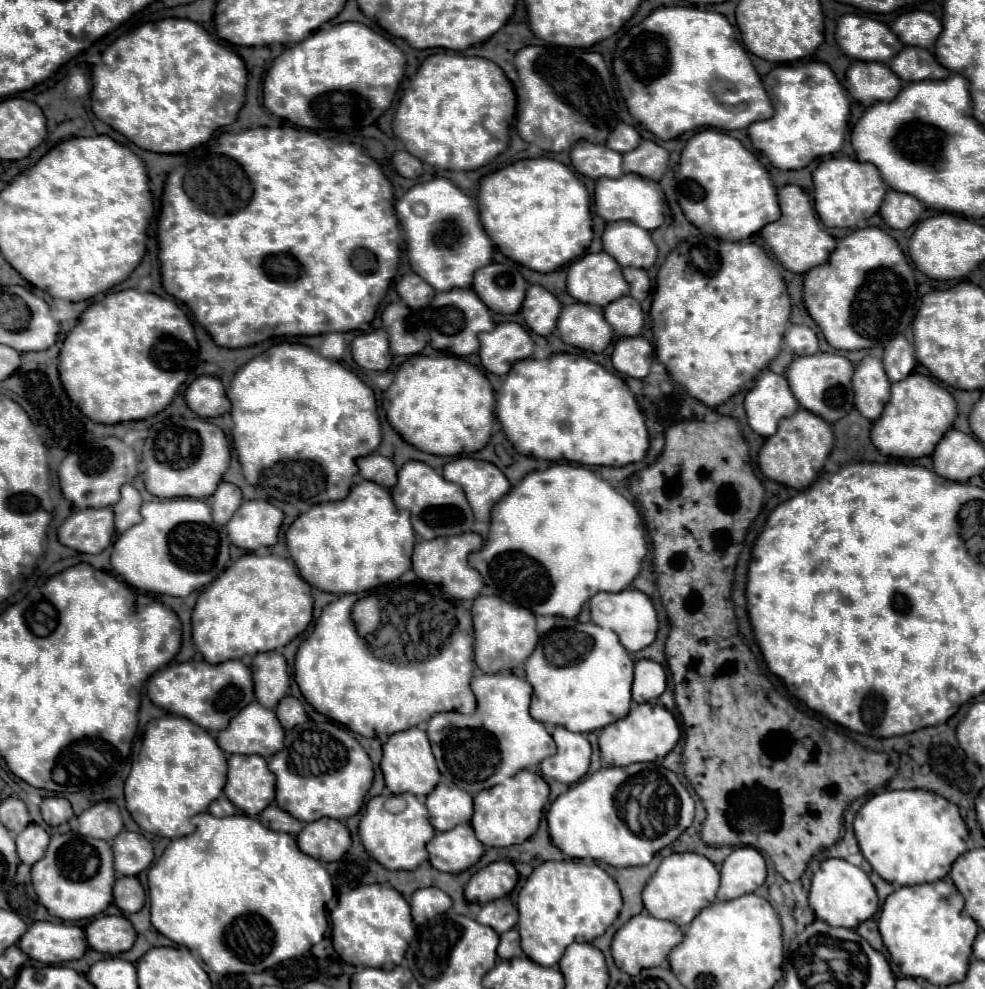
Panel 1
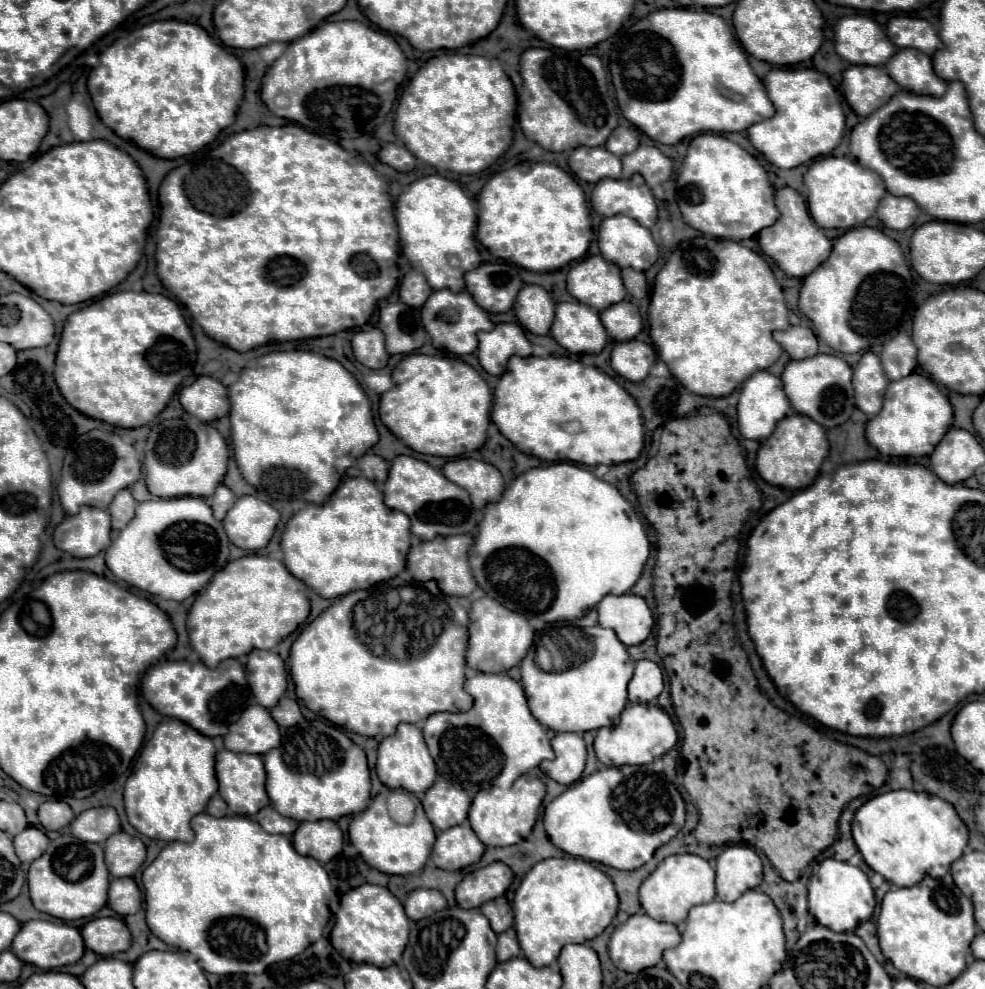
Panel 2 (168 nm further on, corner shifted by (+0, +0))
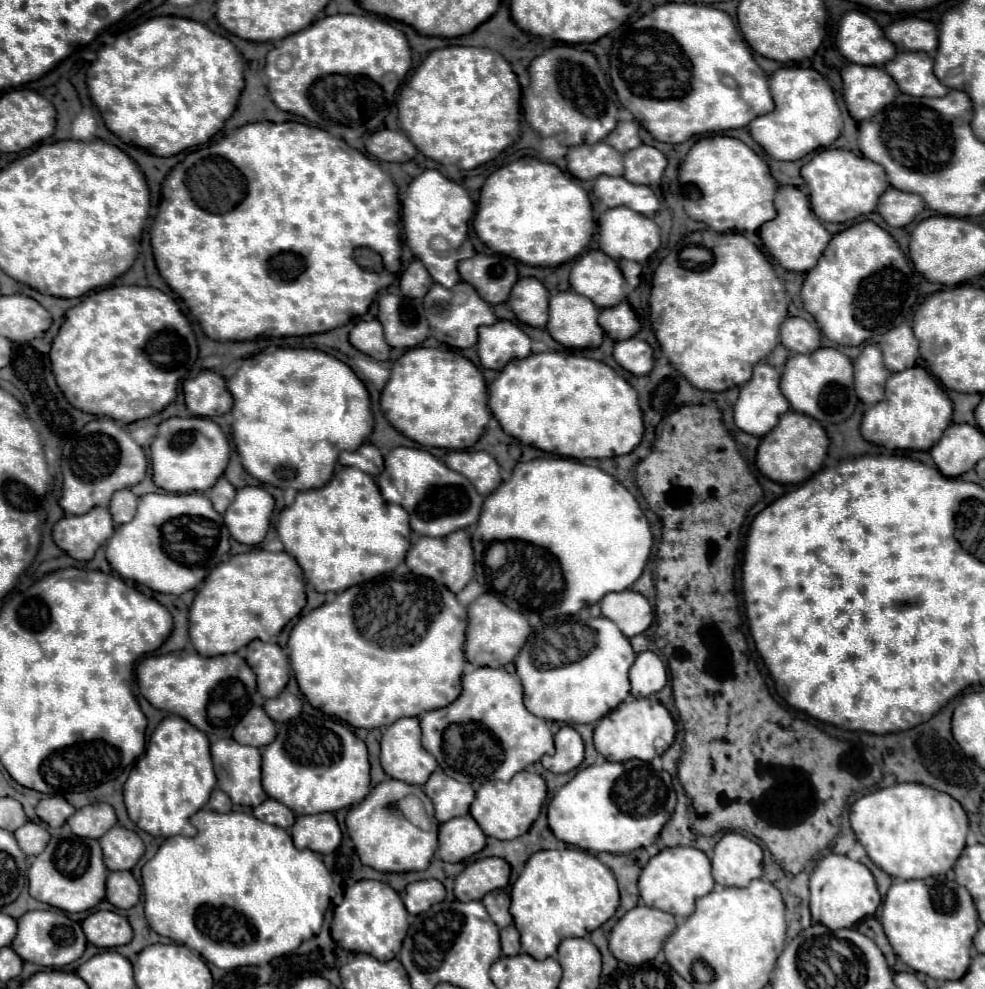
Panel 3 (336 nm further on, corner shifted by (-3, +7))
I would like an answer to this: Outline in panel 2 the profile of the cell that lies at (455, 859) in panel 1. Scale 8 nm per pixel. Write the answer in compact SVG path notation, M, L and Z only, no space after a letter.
M458 824L438 834L432 862L442 870L462 870L470 864L476 864L484 854L484 844L476 838L470 824Z

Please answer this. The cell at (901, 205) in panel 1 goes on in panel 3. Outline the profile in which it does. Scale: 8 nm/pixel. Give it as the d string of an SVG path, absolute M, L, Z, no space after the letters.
M889 187L883 197L879 199L877 211L891 227L905 227L909 225L915 215L923 209L923 199L915 193L905 193L895 187Z

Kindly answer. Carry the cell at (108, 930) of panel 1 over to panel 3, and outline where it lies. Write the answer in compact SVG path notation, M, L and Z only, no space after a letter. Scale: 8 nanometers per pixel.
M95 911L83 921L83 931L89 943L101 949L127 945L133 937L129 921L115 911Z

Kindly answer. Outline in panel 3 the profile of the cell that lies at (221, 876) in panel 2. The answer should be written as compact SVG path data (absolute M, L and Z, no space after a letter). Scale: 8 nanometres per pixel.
M201 809L191 817L191 823L197 827L195 837L183 837L183 835L169 837L159 847L155 857L143 865L141 885L144 897L144 914L155 933L165 935L165 937L173 939L175 943L181 943L181 945L187 945L189 949L199 951L205 961L209 961L209 963L213 963L221 969L235 969L235 967L245 967L245 965L269 963L275 957L281 957L281 955L287 955L287 953L295 951L303 941L311 939L313 935L317 935L321 931L323 915L333 904L332 897L334 897L335 892L332 889L334 883L331 871L323 865L323 861L317 853L311 853L309 849L303 849L303 851L295 849L289 831L279 829L277 825L271 825L271 823L263 823L255 815L249 815L249 813L243 813L243 811L215 813L211 809Z

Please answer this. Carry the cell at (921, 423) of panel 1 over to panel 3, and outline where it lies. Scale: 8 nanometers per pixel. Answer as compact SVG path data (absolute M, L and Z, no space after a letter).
M911 367L903 373L893 373L885 385L885 399L865 411L861 421L863 439L883 445L887 449L915 449L929 451L935 441L951 425L953 403L939 383L923 369Z

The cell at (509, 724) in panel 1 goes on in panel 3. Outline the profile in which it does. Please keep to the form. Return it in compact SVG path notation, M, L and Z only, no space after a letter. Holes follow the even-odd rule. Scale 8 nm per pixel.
M479 667L463 675L461 697L443 709L421 715L421 729L423 745L435 755L441 769L457 781L471 783L473 789L479 789L487 781L509 781L543 755L555 753L553 733L547 721L527 711L521 681L503 667ZM487 729L491 733L487 733Z

